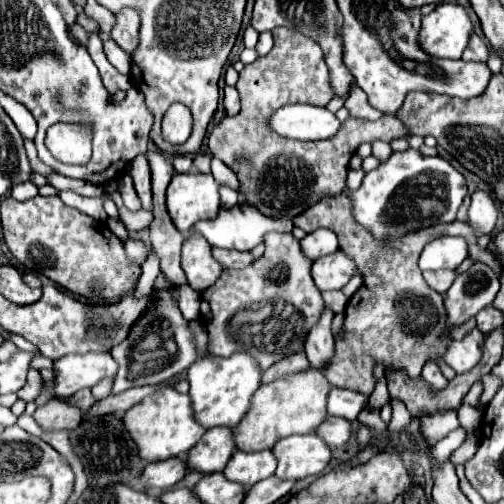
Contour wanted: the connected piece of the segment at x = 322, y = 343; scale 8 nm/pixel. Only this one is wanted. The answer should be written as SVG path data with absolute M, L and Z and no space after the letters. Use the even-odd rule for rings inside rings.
M326 308L320 318L320 324L316 324L316 328L312 328L312 332L308 334L304 350L312 370L326 370L334 356L334 336L330 330L332 316L334 314Z

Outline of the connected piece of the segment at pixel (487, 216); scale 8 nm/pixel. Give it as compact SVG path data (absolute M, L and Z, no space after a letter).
M474 192L468 216L476 236L492 232L498 222L498 204L494 196L490 192Z

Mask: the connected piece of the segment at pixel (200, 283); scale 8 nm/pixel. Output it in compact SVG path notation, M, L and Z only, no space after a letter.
M196 232L184 240L182 268L186 272L188 284L196 292L202 292L208 286L212 286L222 272L222 266L212 256L212 248L208 240Z

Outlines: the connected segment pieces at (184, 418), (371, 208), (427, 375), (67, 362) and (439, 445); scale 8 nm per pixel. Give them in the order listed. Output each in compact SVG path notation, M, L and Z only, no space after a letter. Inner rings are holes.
M162 388L156 394L144 398L136 406L132 406L130 410L126 410L122 416L122 424L128 430L130 438L134 440L134 444L138 448L138 456L144 462L158 462L158 460L182 456L206 432L206 428L200 428L192 420L190 396L180 394L174 388Z
M418 150L394 152L388 162L364 176L360 190L348 192L354 202L356 220L376 238L398 238L418 228L454 222L466 194L464 176L448 160L442 156L424 156Z
M434 360L426 362L426 366L424 366L424 370L422 370L422 376L424 376L424 380L428 380L428 382L432 384L432 388L436 388L436 390L442 390L442 388L448 384L448 380L444 378L444 374L440 372L440 366L438 366Z
M108 352L68 354L52 366L52 398L68 398L82 388L92 388L104 376L116 374L116 364Z
M460 426L458 430L450 432L446 438L442 438L440 442L436 442L434 450L430 452L430 456L436 458L436 462L446 462L450 458L450 454L466 440L466 430Z

